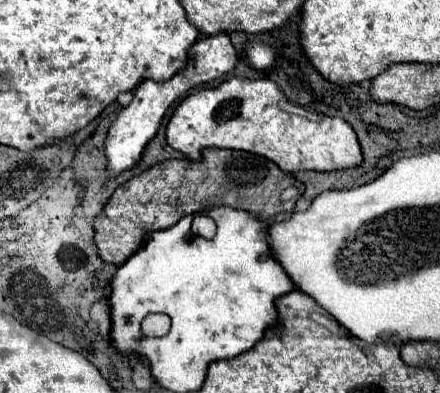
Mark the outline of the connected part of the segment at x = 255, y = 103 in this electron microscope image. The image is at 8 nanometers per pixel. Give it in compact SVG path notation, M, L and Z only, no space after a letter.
M230 77L214 89L200 89L190 93L186 99L182 99L168 121L166 141L172 149L184 153L192 161L198 161L200 151L206 147L238 149L238 151L248 151L274 161L284 173L336 171L336 169L350 169L362 163L362 151L360 151L360 145L356 143L356 133L344 119L322 117L320 121L310 121L298 115L290 115L278 107L280 99L282 99L282 91L270 79L252 81L252 79Z

